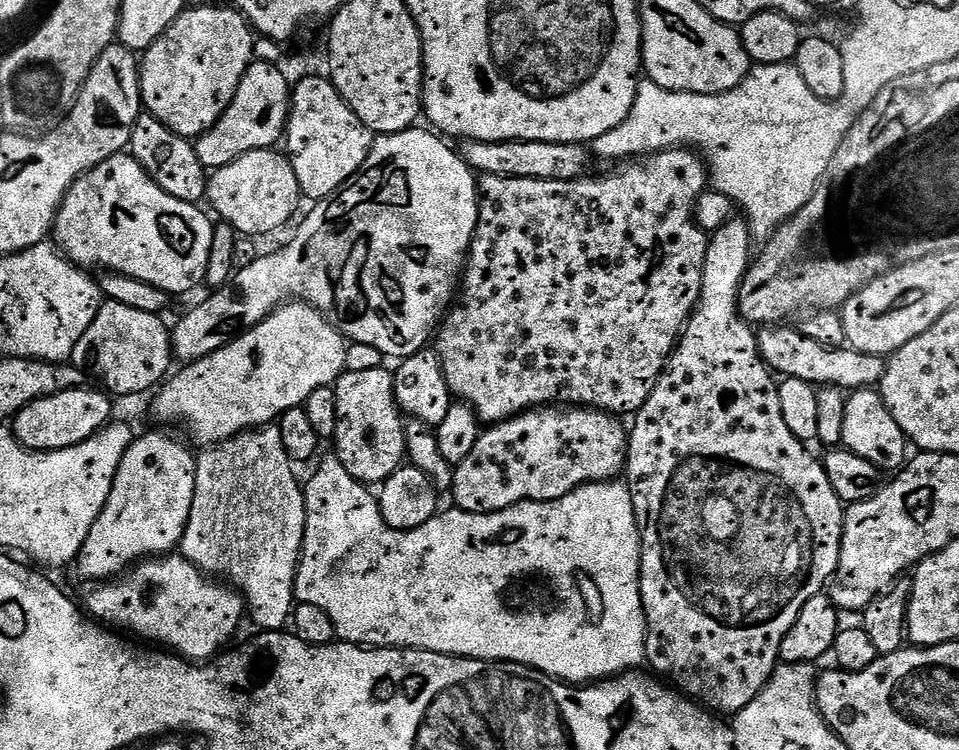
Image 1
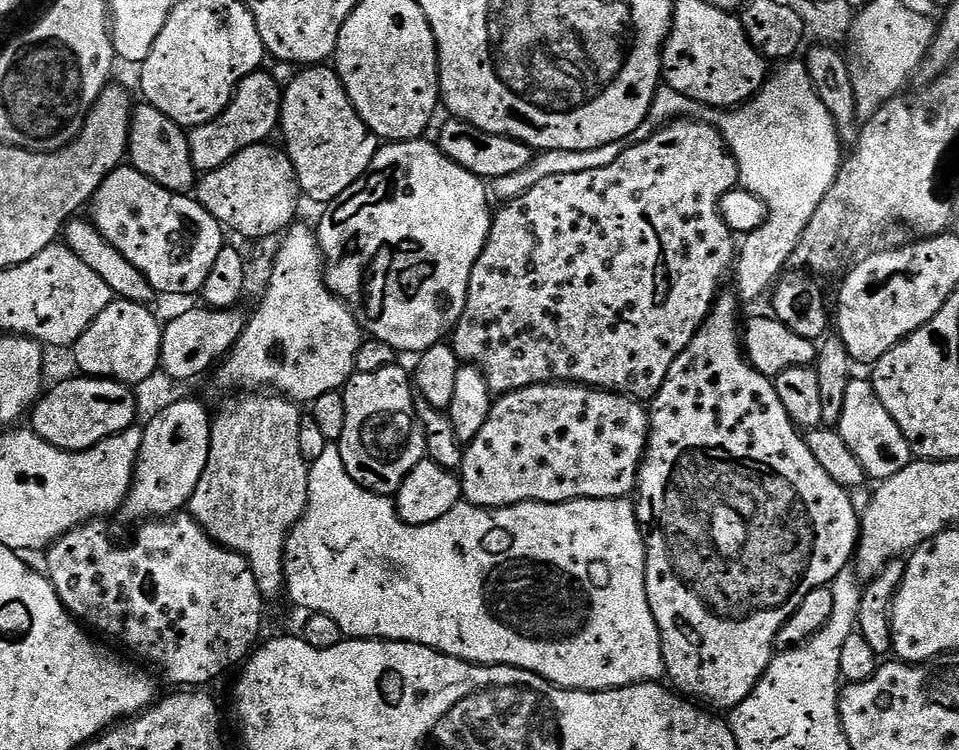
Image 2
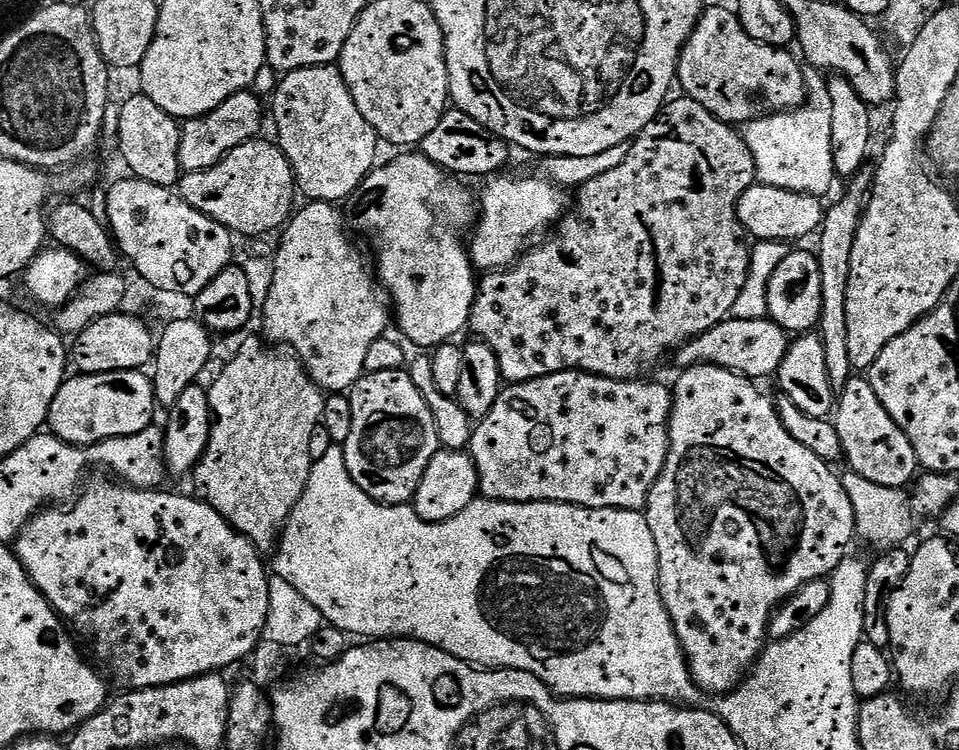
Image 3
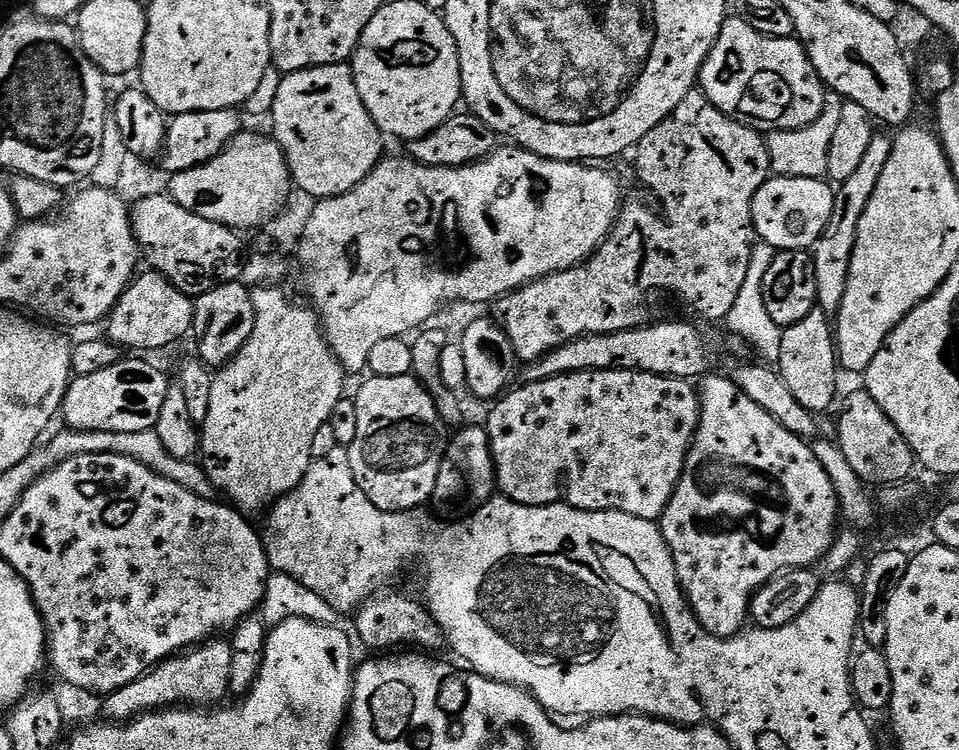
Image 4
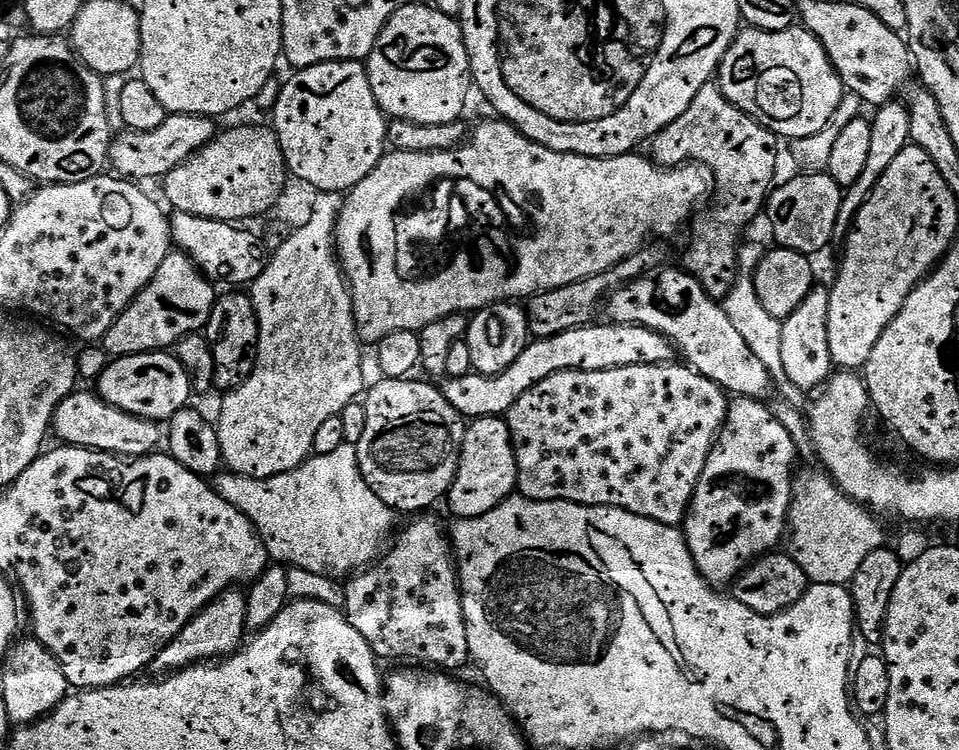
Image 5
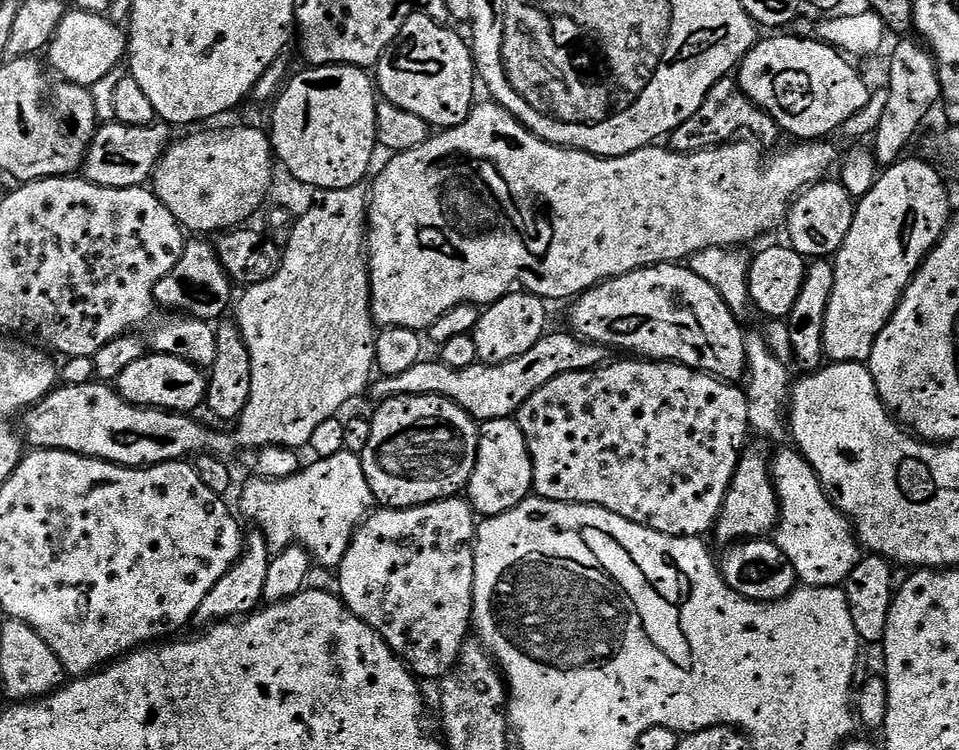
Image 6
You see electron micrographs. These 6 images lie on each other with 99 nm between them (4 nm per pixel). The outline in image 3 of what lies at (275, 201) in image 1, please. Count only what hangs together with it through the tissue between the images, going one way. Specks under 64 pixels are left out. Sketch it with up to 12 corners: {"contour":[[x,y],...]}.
{"contour":[[248,140],[184,172],[190,207],[240,238],[279,233],[297,207],[279,143]]}

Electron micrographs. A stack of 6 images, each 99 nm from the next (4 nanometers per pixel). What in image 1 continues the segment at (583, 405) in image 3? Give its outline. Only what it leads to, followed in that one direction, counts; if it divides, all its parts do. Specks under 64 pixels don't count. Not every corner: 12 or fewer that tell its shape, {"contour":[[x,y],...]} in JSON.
{"contour":[[541,406],[481,431],[455,465],[463,512],[615,480],[611,412]]}

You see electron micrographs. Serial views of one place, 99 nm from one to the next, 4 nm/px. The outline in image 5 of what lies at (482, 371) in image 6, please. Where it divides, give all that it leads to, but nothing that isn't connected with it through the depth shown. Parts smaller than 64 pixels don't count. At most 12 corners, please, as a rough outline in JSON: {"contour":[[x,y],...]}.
{"contour":[[593,322],[533,339],[497,376],[445,379],[464,418],[503,417],[559,372],[673,363],[662,334]]}

